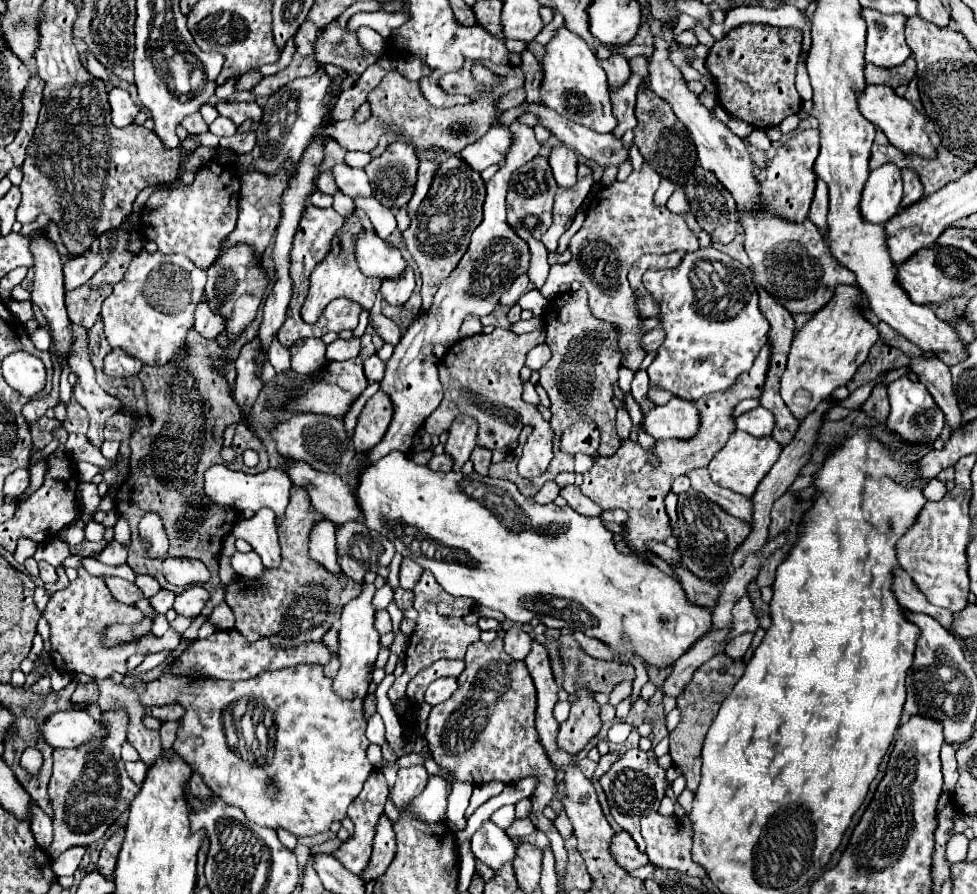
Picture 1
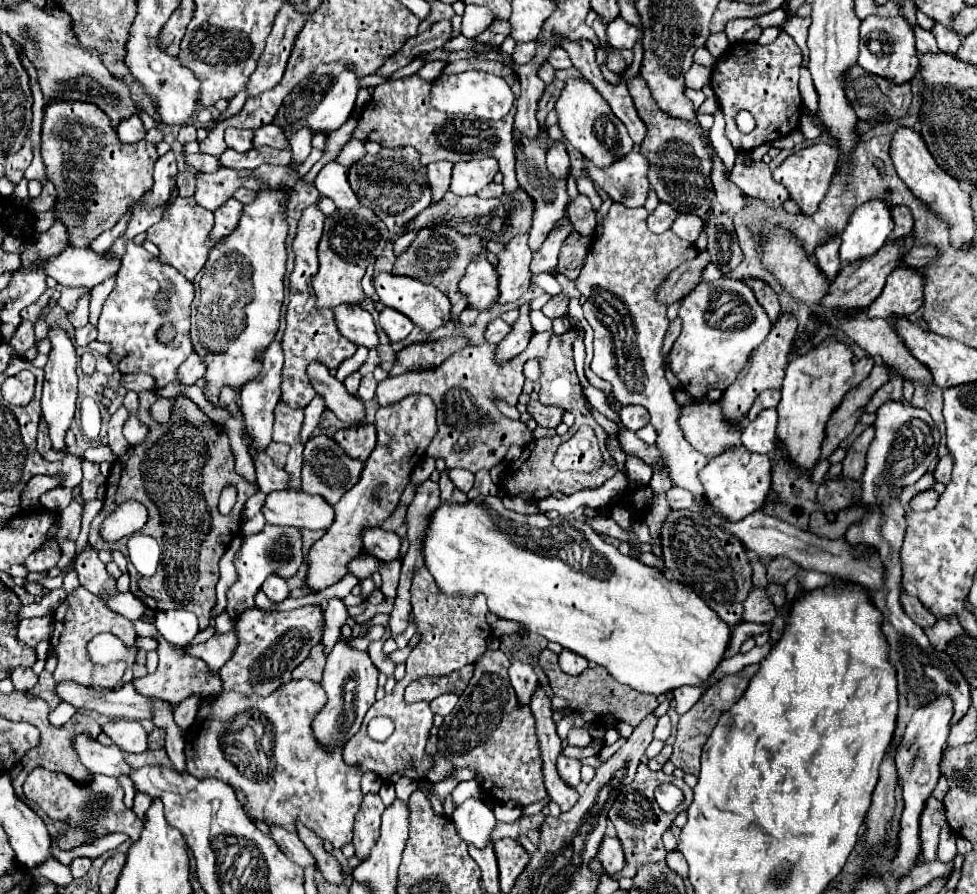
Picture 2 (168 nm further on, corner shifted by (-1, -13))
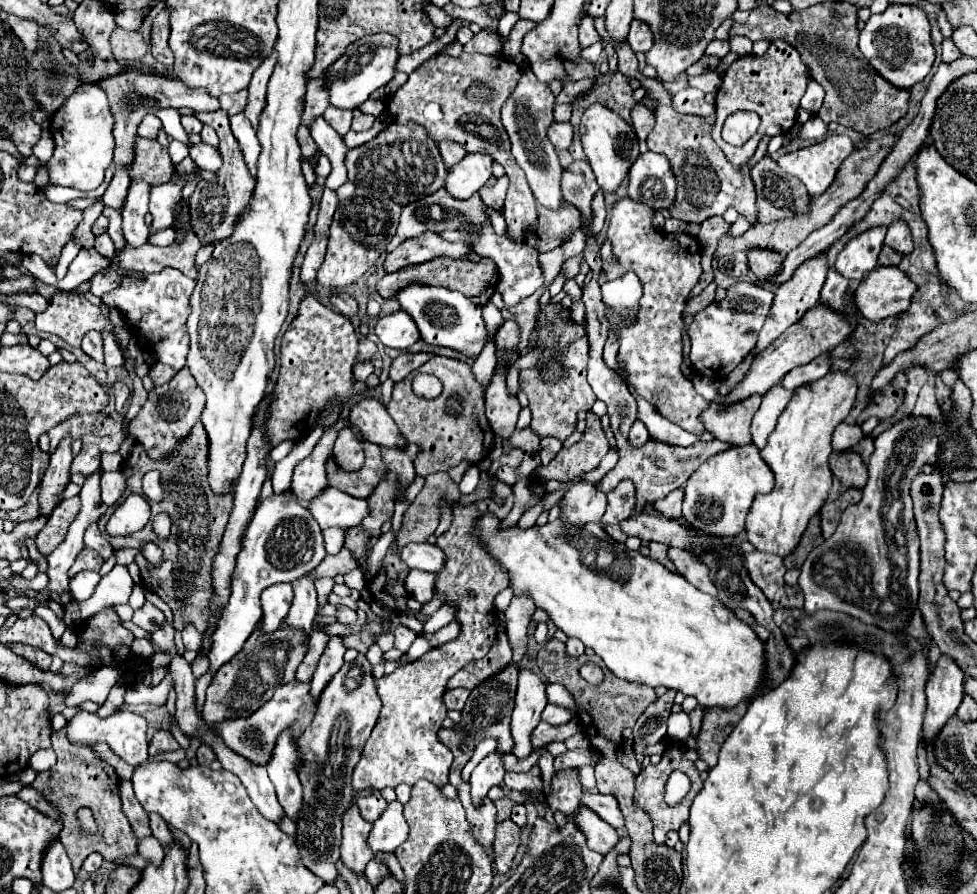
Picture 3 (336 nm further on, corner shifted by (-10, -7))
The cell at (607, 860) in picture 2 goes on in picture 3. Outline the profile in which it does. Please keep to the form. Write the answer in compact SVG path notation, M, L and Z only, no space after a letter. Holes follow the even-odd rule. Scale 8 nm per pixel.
M579 805L579 809L575 811L575 819L587 839L587 847L591 847L593 851L607 855L617 845L619 841L617 831L609 823L605 823L599 815L595 815L589 807Z

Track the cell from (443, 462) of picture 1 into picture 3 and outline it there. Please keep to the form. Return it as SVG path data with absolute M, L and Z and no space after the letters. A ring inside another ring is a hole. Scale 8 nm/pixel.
M397 627L395 629L395 643L393 643L393 647L397 649L397 651L401 651L401 653L405 653L405 651L409 651L409 647L411 647L411 643L415 641L415 633L413 631L409 631L407 627Z

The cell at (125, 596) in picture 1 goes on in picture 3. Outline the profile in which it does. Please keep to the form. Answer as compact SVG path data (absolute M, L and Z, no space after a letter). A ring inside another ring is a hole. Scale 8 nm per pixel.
M91 523L91 527L87 527L87 531L85 531L85 545L87 547L91 547L91 549L95 549L103 559L107 559L111 553L113 553L113 547L111 547L111 543L99 533L99 529L97 529L97 523Z

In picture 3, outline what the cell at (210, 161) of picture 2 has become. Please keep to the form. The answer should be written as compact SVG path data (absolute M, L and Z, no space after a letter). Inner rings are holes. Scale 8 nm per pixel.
M165 107L165 109L157 109L155 115L161 119L163 123L163 129L167 135L171 135L171 139L177 139L177 141L183 141L189 145L189 141L185 139L185 129L181 127L181 121L179 121L179 111L177 109L171 109L171 107Z

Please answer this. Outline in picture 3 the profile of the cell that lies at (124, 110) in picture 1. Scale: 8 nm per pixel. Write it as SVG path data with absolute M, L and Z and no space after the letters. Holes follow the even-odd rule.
M145 115L141 125L139 125L139 137L145 137L145 139L157 139L159 135L159 129L161 129L161 121L155 117L155 115Z

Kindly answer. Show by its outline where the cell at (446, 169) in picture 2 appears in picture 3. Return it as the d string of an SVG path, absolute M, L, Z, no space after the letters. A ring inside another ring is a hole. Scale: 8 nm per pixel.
M451 141L439 143L439 151L441 151L441 157L443 157L447 167L459 163L467 155L467 151L463 147L459 147L459 143L451 143Z

